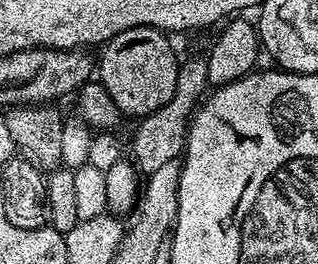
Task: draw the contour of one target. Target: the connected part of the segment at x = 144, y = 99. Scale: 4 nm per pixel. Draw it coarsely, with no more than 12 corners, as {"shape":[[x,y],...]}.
{"shape":[[156,27],[112,37],[96,75],[123,116],[172,101],[180,59]]}

